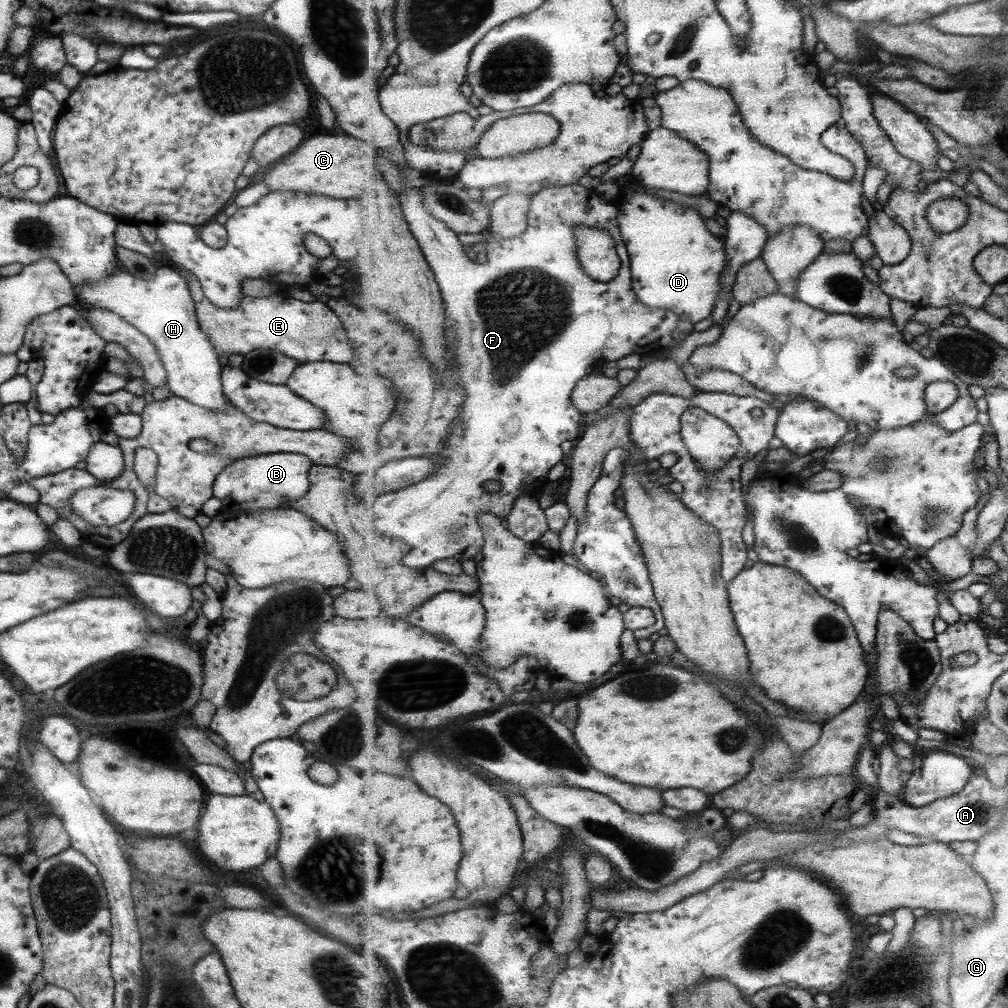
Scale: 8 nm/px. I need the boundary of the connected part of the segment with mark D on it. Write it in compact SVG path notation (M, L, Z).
M636 191L619 192L615 203L619 207L618 223L623 240L631 252L634 293L650 309L673 311L681 320L701 322L714 314L722 294L722 273L728 262L724 238L710 231L704 217L695 209L677 202Z

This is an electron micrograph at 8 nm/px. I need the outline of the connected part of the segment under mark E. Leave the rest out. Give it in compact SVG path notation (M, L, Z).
M175 268L186 280L194 302L199 328L211 341L217 356L231 354L245 355L257 348L267 348L279 352L299 364L327 360L339 364L351 364L353 350L342 322L323 302L313 299L305 302L302 299L285 298L283 300L273 293L266 297L244 296L235 308L217 308L203 295L198 280L186 270Z

